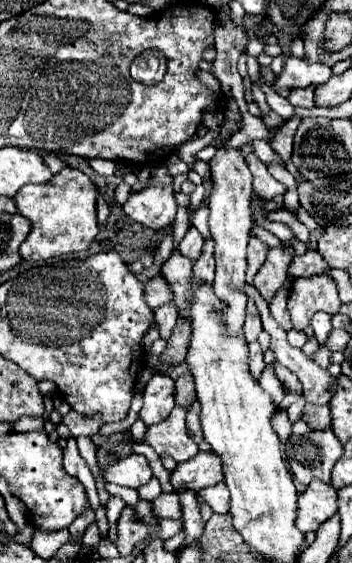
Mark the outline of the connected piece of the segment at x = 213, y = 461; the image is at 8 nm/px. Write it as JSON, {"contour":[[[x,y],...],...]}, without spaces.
{"contour":[[[199,452],[187,462],[177,464],[177,468],[171,472],[171,486],[175,492],[185,490],[201,490],[207,486],[215,486],[223,480],[223,466],[217,454],[213,452]]]}

